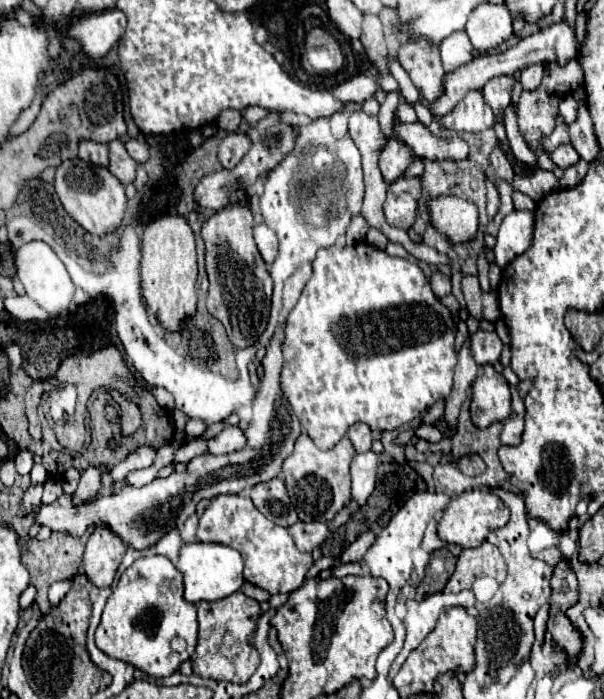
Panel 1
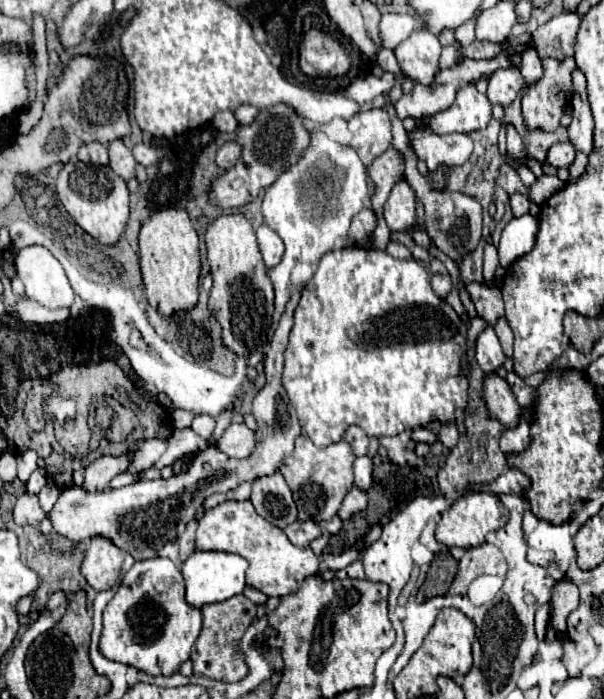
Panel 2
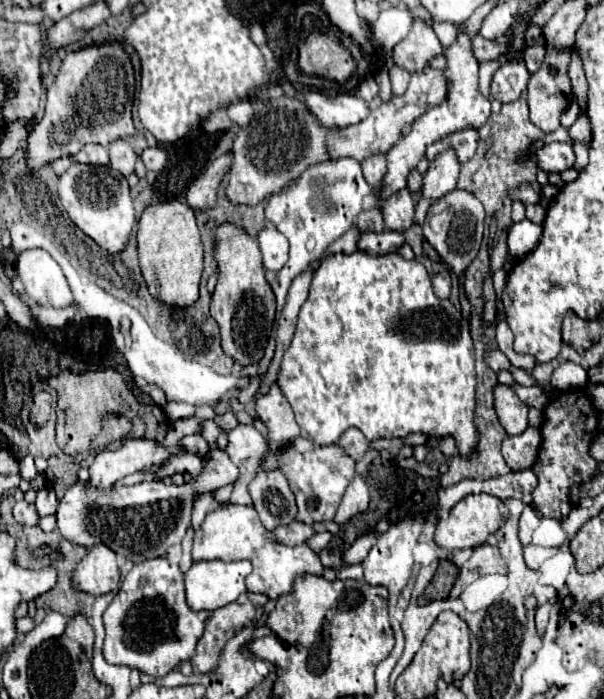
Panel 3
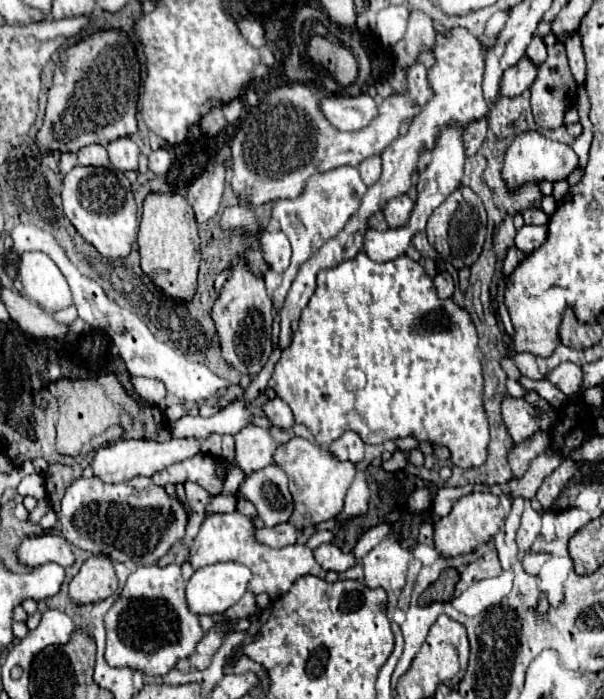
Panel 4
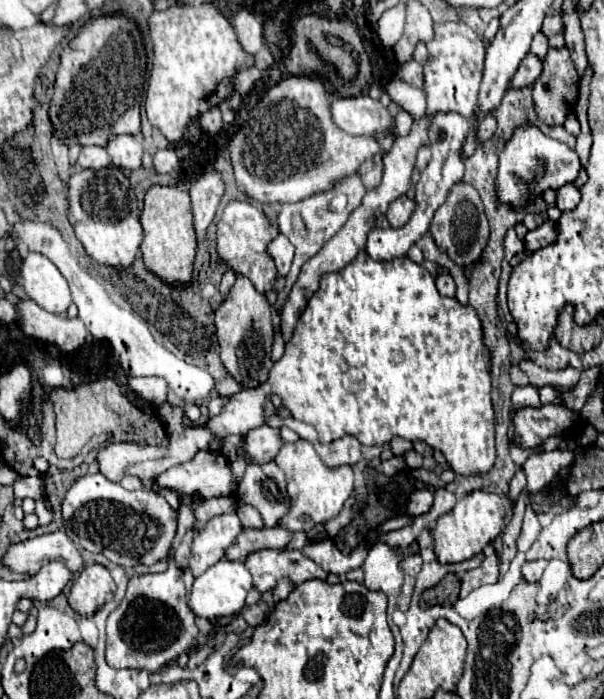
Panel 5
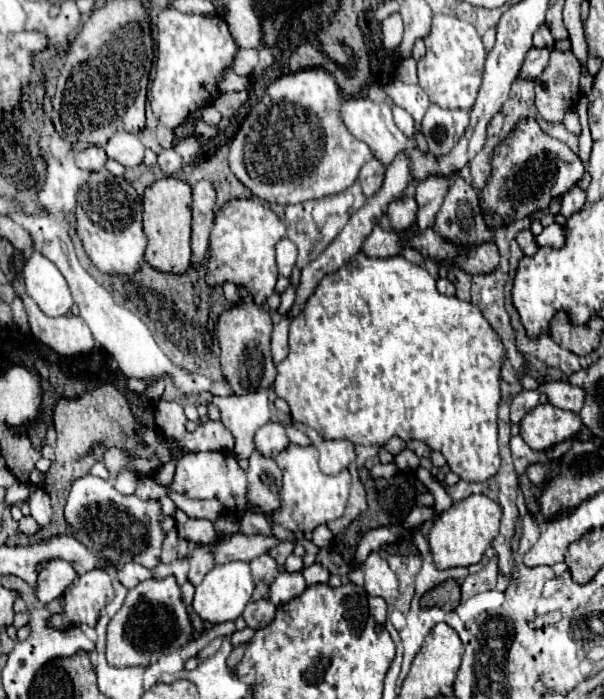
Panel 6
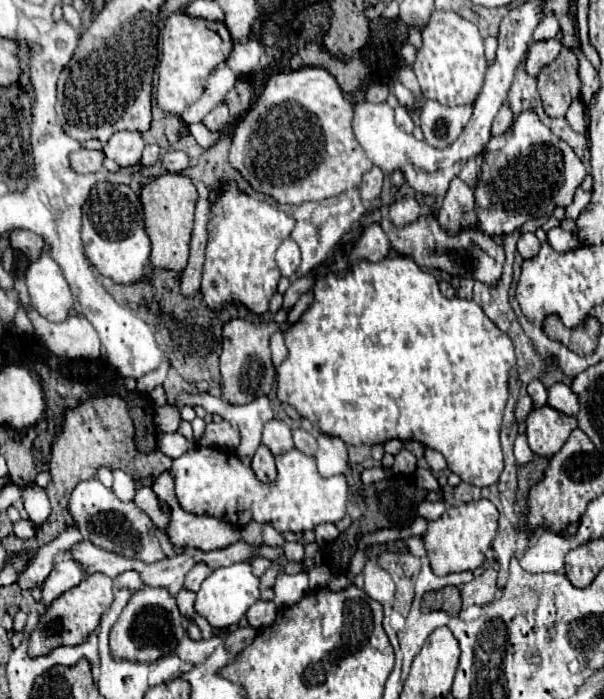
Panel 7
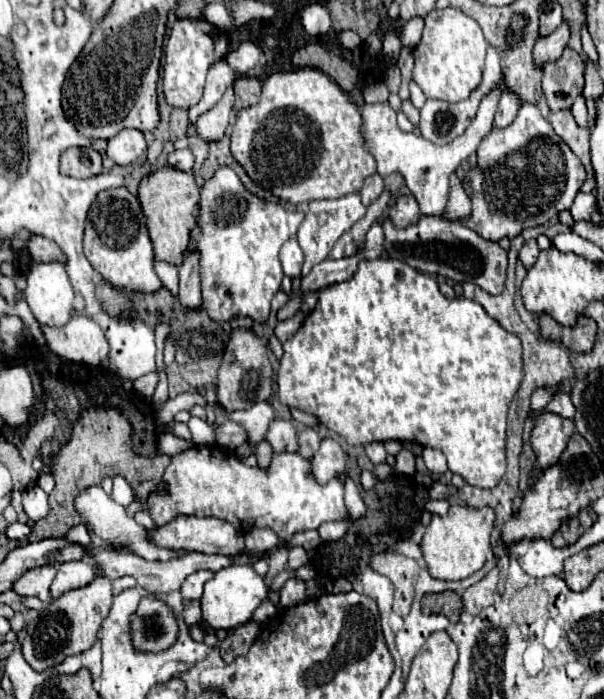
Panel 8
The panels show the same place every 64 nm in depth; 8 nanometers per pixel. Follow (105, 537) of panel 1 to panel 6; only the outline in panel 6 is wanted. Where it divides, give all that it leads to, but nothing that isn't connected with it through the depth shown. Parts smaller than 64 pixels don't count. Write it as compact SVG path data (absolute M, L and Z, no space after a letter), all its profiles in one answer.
M94 568L78 580L64 592L64 606L60 614L54 614L50 624L56 628L68 628L72 624L88 624L94 626L100 610L112 602L114 588L112 578L106 570Z

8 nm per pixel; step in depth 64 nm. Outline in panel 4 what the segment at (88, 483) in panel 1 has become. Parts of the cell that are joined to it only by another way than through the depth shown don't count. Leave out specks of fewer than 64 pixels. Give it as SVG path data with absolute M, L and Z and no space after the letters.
M184 438L184 440L168 440L168 442L154 442L154 440L120 440L112 446L104 446L96 452L96 458L92 462L94 476L98 476L104 484L118 484L126 482L134 476L148 476L152 478L154 472L164 470L166 466L192 458L200 452L200 440Z

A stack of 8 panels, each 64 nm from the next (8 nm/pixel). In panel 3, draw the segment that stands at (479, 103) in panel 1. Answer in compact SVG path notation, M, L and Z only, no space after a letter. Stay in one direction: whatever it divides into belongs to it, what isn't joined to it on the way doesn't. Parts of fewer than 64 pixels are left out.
M458 34L458 40L450 46L444 48L444 56L448 58L446 66L446 76L450 82L450 92L444 104L430 108L424 116L420 116L414 124L410 134L402 136L390 150L388 150L388 174L384 178L384 184L378 186L382 190L382 196L388 198L392 192L406 188L406 178L412 168L418 166L418 160L424 156L424 148L436 140L440 140L446 134L466 130L466 128L482 128L486 120L490 118L490 100L484 98L478 92L478 60L472 54L472 40L466 34Z

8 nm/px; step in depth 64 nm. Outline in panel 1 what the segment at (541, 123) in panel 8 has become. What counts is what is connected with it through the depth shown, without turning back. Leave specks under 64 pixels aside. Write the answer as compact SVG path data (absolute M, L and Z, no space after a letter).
M564 144L564 146L560 146L560 148L556 148L556 150L552 152L552 160L554 160L554 164L558 164L560 168L570 168L570 166L574 166L574 164L580 160L580 156L578 156L578 152L574 150L572 144Z

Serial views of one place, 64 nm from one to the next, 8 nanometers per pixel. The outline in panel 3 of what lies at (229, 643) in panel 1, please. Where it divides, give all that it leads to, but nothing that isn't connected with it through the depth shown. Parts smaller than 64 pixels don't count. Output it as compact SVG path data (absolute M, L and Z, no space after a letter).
M240 594L238 600L234 600L232 604L212 610L206 620L206 630L196 644L196 654L192 656L194 672L214 672L226 642L252 620L254 604L248 600L246 594Z

